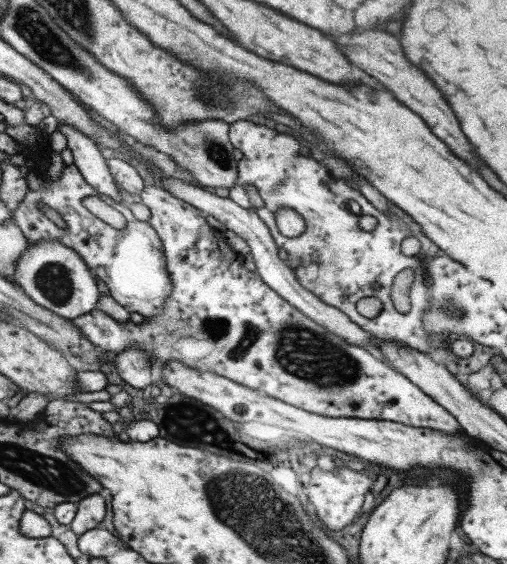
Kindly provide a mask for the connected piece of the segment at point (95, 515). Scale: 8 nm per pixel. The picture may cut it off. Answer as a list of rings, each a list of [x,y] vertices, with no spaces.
[[[105,493],[101,495],[89,495],[85,499],[81,499],[77,503],[77,513],[75,513],[75,519],[71,521],[69,529],[79,537],[83,535],[85,531],[89,529],[97,529],[99,523],[105,519],[105,513],[107,513],[107,501],[109,497]]]

